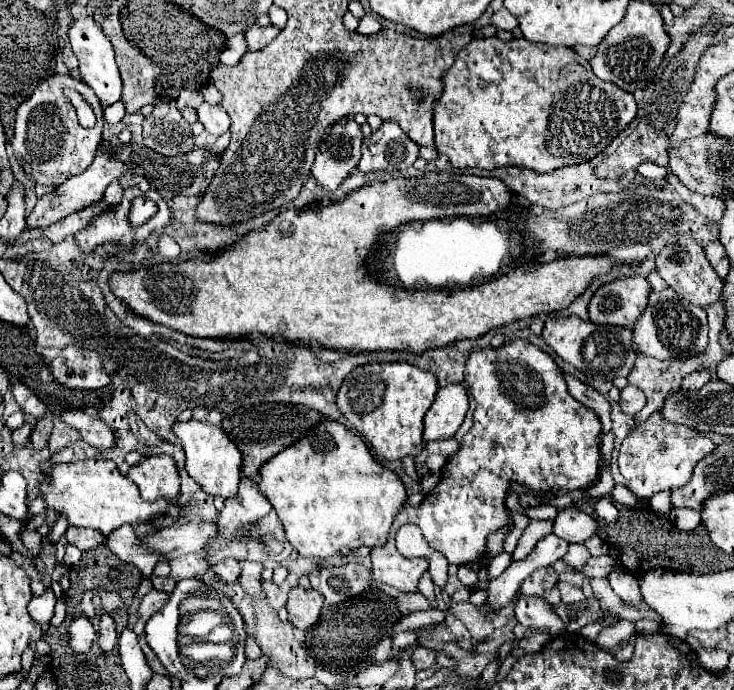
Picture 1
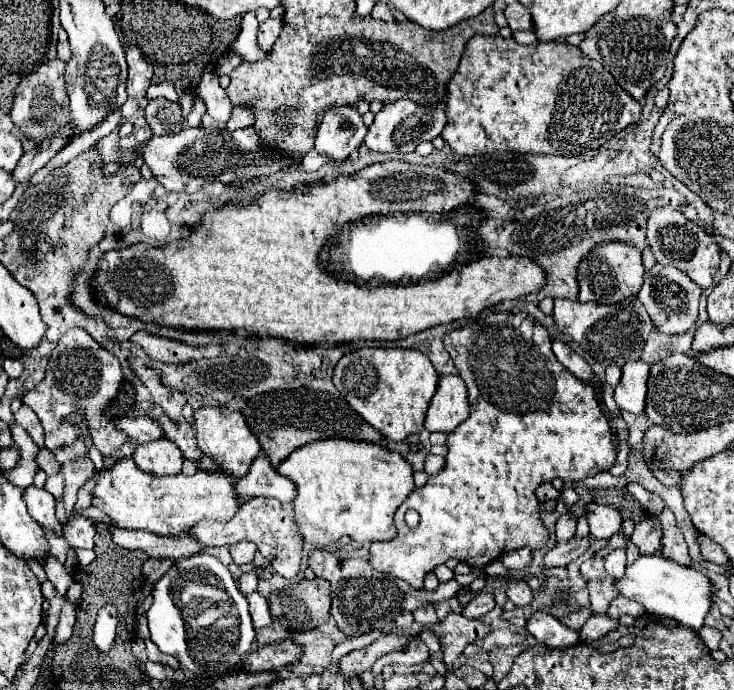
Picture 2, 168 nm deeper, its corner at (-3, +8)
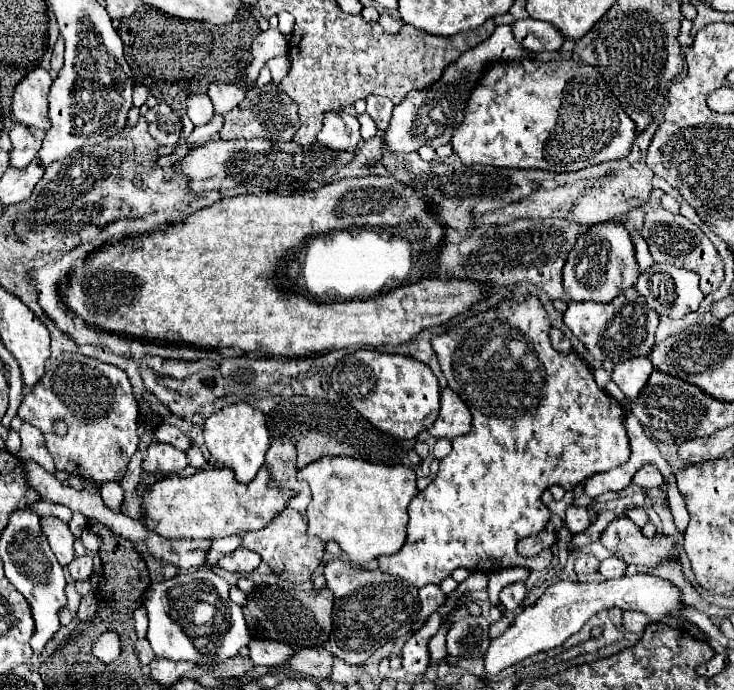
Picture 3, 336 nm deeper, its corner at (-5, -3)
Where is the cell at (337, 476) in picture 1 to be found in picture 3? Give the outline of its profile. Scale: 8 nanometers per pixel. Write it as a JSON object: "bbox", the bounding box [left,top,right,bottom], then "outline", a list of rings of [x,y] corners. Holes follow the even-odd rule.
{"bbox":[297,457,417,565],"outline":[[[323,457],[297,471],[299,479],[305,479],[311,487],[313,501],[307,507],[307,535],[317,537],[323,543],[335,541],[357,565],[365,565],[379,555],[397,553],[405,543],[407,505],[417,495],[415,471],[403,465],[375,465],[363,459],[351,457]]]}

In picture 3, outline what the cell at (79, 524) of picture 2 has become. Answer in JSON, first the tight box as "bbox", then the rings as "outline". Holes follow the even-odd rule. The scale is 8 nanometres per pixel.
{"bbox":[67,555,93,579],"outline":[[[83,555],[83,557],[73,559],[73,563],[67,569],[69,569],[69,573],[71,573],[73,579],[87,579],[91,575],[91,567],[93,567],[91,557]]]}

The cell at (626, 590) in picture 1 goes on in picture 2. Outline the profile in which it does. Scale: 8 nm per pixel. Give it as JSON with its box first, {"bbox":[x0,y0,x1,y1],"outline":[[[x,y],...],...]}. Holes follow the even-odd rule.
{"bbox":[605,548,627,578],"outline":[[[615,548],[605,556],[605,570],[609,576],[613,578],[623,578],[625,574],[625,566],[627,566],[627,558],[625,558],[625,548]]]}

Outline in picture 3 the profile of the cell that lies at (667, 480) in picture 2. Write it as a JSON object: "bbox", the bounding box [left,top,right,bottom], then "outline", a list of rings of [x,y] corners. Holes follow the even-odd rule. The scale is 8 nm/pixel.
{"bbox":[633,465,661,489],"outline":[[[643,465],[643,467],[635,473],[633,483],[637,483],[637,485],[643,487],[643,489],[661,487],[661,473],[655,469],[655,465]]]}

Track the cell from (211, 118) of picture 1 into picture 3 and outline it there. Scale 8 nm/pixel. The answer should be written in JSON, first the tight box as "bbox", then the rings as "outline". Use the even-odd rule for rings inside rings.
{"bbox":[209,83,247,115],"outline":[[[211,83],[209,85],[209,99],[213,101],[213,107],[215,107],[215,113],[219,115],[227,115],[235,105],[239,105],[243,101],[247,93],[247,87],[239,89],[235,85],[227,85],[227,83]]]}

